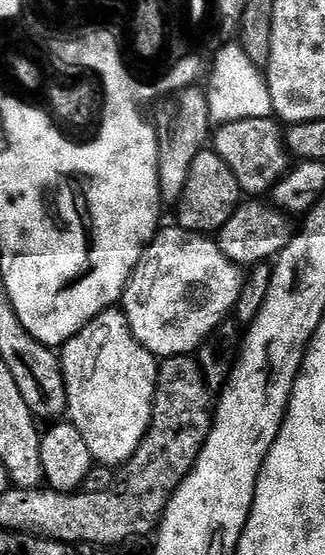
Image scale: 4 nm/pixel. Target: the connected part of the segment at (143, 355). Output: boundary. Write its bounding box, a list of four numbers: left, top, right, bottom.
[74,306,160,449]

